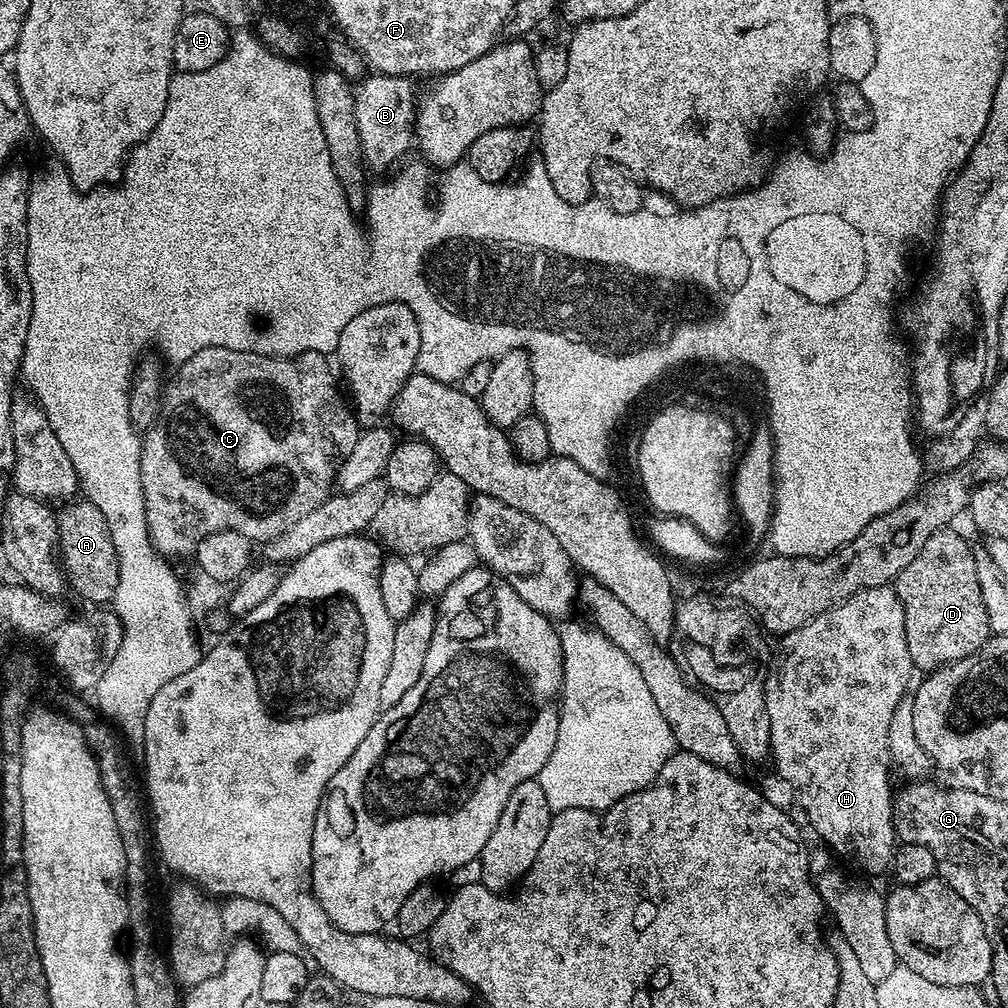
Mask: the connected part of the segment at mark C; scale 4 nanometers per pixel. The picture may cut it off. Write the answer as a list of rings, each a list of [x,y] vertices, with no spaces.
[[[207,348],[198,350],[189,360],[179,365],[177,372],[180,373],[177,374],[172,389],[170,389],[170,384],[163,397],[160,415],[157,416],[155,424],[143,435],[140,446],[140,473],[142,474],[142,494],[146,506],[148,533],[150,542],[161,556],[165,558],[195,557],[200,543],[210,534],[219,532],[242,534],[247,540],[253,542],[267,542],[276,539],[330,496],[337,483],[336,474],[339,466],[358,441],[362,428],[356,423],[353,409],[349,407],[346,400],[346,405],[344,405],[344,400],[340,397],[339,390],[336,389],[337,373],[334,368],[334,373],[332,373],[328,360],[329,357],[322,352],[299,352],[297,356],[283,357],[239,352],[229,348]]]

